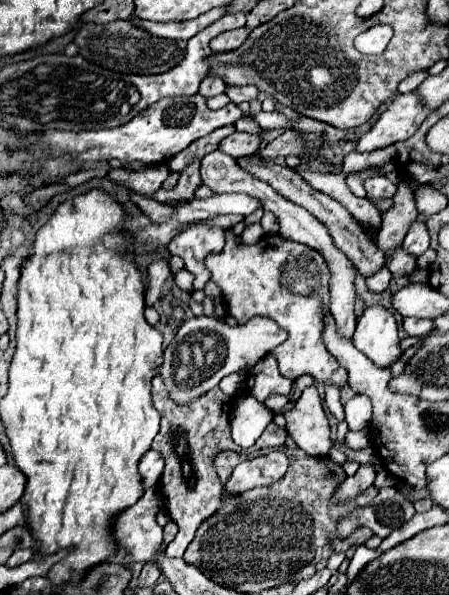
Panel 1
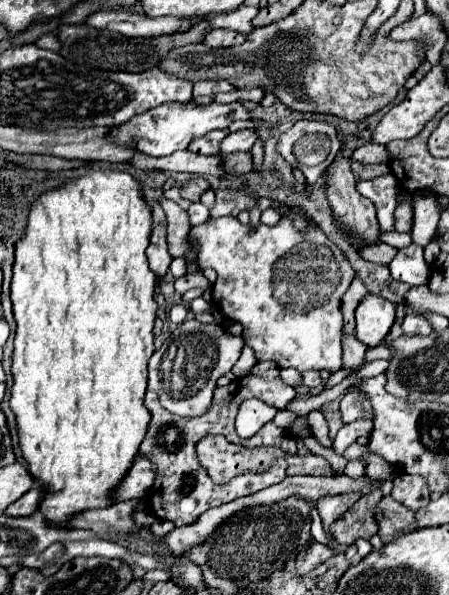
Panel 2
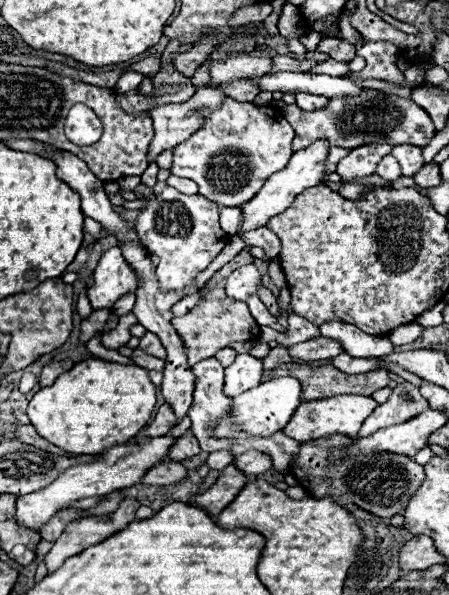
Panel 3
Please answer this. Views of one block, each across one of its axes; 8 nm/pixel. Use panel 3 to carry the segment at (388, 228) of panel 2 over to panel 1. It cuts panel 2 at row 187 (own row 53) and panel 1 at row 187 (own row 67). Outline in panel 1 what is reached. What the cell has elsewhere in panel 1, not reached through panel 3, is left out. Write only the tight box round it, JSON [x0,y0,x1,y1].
[364,176,396,202]

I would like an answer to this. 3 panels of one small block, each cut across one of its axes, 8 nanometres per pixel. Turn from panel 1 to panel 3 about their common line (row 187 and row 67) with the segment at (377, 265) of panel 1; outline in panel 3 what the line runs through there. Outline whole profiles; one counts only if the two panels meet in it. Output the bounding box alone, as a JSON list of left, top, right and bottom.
[272,54,314,72]

